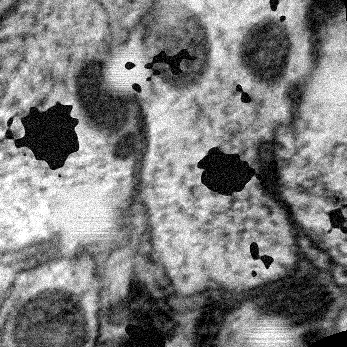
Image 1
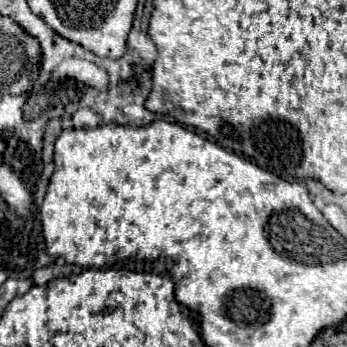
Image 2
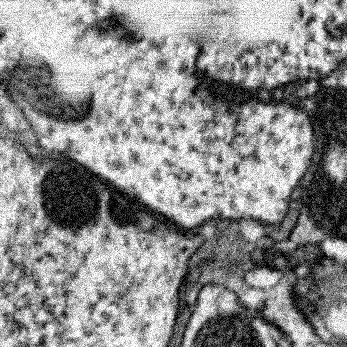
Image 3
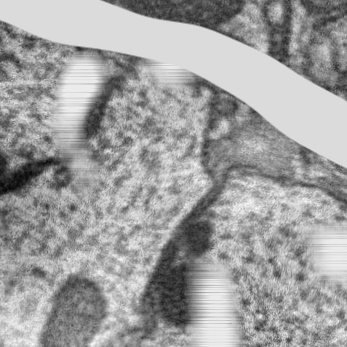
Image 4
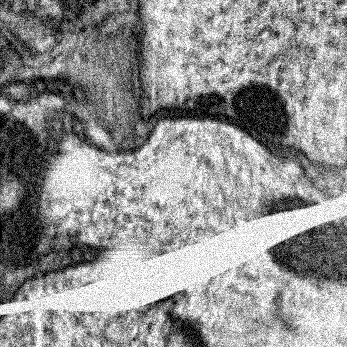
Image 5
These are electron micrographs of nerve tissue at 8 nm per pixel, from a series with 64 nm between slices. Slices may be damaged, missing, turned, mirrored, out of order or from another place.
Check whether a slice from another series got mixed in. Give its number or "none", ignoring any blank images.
none

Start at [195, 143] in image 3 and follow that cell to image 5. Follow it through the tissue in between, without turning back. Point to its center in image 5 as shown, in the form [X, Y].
[272, 279]

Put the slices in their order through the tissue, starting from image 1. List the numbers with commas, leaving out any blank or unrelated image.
1, 2, 3, 5, 4

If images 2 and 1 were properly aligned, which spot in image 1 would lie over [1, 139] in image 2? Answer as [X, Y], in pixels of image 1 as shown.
[204, 342]

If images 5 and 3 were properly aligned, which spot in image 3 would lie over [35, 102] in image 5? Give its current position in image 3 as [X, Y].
[300, 245]

